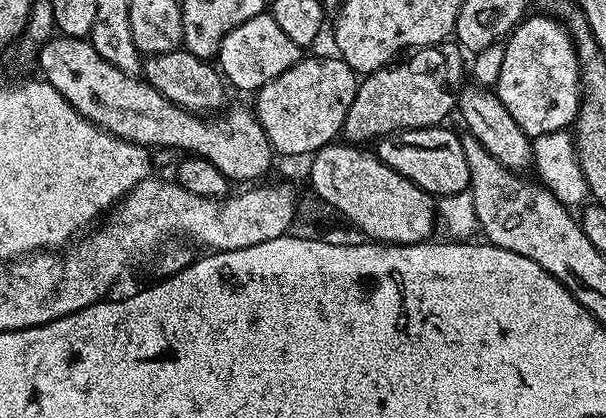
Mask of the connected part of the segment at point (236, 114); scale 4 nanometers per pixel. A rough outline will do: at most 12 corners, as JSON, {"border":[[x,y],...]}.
{"border":[[54,35],[39,73],[79,115],[136,145],[190,149],[230,182],[275,160],[252,108],[186,113]]}

